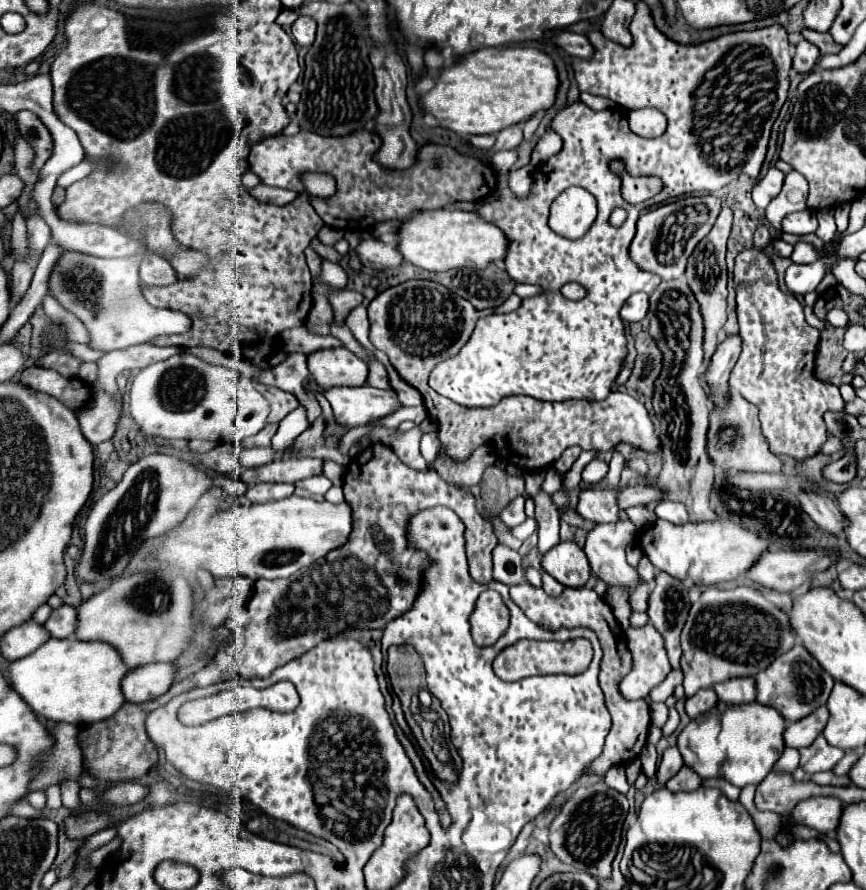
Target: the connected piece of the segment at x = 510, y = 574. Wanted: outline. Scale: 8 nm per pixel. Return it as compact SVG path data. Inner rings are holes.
M498 543L492 551L492 575L494 575L494 581L500 581L508 587L522 583L524 573L522 573L520 555L514 549Z

